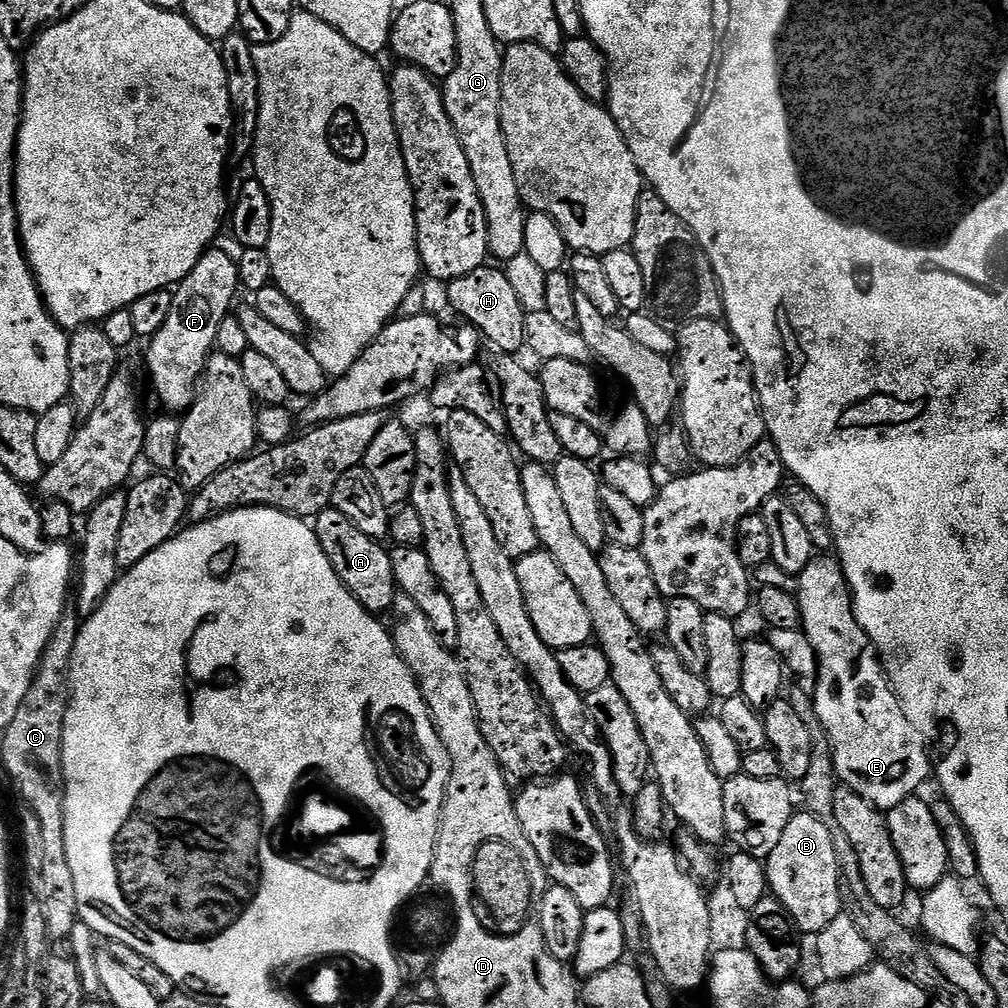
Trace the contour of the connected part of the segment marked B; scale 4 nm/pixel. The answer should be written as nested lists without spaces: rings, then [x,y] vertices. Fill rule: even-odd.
[[[797,811],[790,818],[778,846],[766,857],[766,867],[771,895],[784,903],[797,929],[801,933],[819,934],[842,912],[846,892],[842,887],[841,853],[836,850],[833,829],[828,829],[815,811],[807,811]]]

